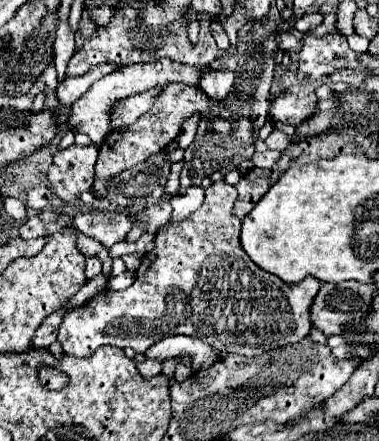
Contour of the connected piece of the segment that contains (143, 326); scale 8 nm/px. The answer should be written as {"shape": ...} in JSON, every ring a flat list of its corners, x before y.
{"shape":[[213,181,207,187,203,205,195,213,179,223,165,223,155,235,155,249,143,255,137,269,137,279,131,287,123,291,103,289,85,305,65,315,65,321,59,325,59,341,63,351,75,357,89,357,97,347,113,345,119,349,131,347,135,353,145,353,153,343,171,337,173,333,197,337,221,353,257,357,265,351,301,341,311,329,309,305,313,303,321,281,315,277,305,277,301,283,289,285,265,269,259,269,259,265,255,265,241,249,241,219,231,213,237,197,233,185]]}

